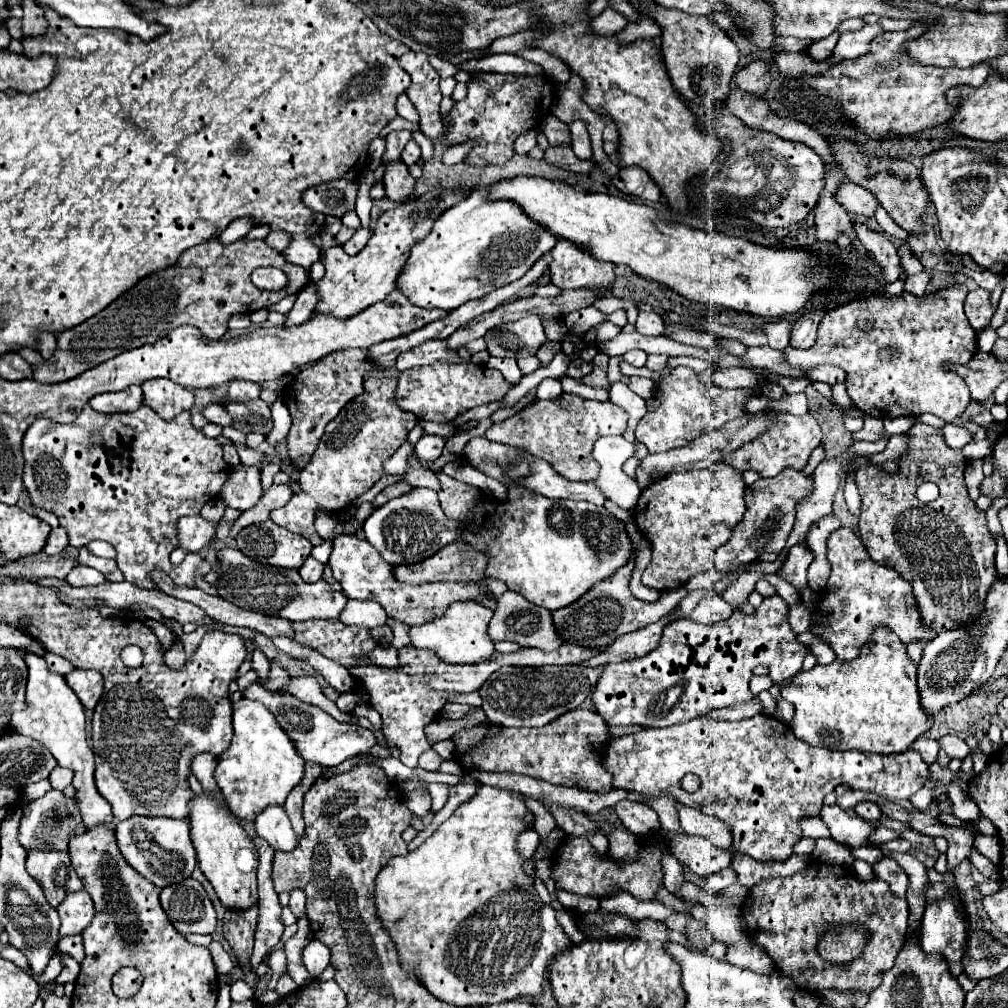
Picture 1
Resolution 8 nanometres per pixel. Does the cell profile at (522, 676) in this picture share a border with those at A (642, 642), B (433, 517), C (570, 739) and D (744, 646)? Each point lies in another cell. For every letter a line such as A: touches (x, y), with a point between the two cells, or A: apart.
A: touches (592, 666)
B: apart
C: touches (533, 726)
D: touches (600, 676)

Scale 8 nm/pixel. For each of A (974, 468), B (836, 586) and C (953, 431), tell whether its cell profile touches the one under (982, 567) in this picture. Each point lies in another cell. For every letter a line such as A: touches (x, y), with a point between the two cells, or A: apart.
A: touches (966, 485)
B: touches (904, 579)
C: touches (946, 442)

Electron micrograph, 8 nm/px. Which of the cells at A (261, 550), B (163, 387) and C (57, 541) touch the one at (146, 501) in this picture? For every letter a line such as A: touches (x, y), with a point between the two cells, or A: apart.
A: apart
B: touches (162, 417)
C: touches (67, 533)

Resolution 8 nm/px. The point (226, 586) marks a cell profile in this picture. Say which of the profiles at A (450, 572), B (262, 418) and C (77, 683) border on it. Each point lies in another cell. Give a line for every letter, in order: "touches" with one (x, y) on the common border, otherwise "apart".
A: apart
B: apart
C: apart

